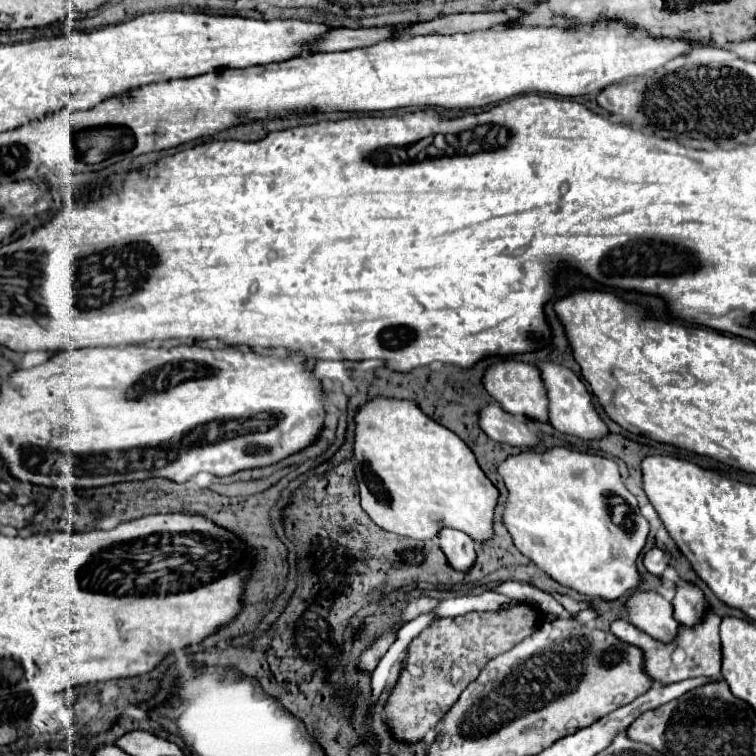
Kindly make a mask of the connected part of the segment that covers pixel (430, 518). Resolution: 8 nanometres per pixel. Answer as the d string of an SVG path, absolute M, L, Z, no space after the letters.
M376 397L370 403L366 403L358 413L356 413L356 441L354 441L354 459L356 459L356 479L360 485L360 497L362 497L362 509L368 513L368 517L382 527L384 531L402 535L402 537L410 537L416 541L430 541L434 537L440 535L442 529L452 527L458 529L466 535L470 535L472 541L476 543L486 543L494 537L494 511L496 511L496 503L498 503L498 489L492 485L492 481L484 475L484 471L480 469L480 465L476 463L476 457L472 455L470 447L466 447L466 443L454 435L452 431L440 427L436 421L426 419L426 415L420 411L420 407L416 407L412 401L398 401L398 399L384 399L384 397Z

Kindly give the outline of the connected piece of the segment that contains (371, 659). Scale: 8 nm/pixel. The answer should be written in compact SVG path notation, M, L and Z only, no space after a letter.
M392 633L392 635L386 635L386 637L380 637L366 653L362 653L362 657L360 657L360 669L374 671L376 665L378 665L378 661L380 661L382 655L386 653L386 649L394 643L394 639L396 639L394 633Z

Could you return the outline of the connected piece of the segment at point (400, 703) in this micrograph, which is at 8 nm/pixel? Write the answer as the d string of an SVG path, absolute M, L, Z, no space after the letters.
M518 603L512 609L498 611L498 613L466 613L462 617L452 617L452 619L440 619L434 621L428 629L424 629L412 643L406 659L402 661L402 673L398 679L398 685L394 687L384 711L386 711L386 721L392 727L392 735L398 741L408 741L416 743L426 737L428 731L434 731L438 721L448 713L448 707L452 707L460 693L476 681L484 665L494 659L500 653L510 651L514 645L518 645L524 637L532 635L540 627L540 611L532 605Z

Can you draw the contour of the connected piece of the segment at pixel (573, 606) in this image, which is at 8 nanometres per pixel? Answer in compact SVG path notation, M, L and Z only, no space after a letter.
M554 595L554 597L556 597L556 601L560 601L560 603L562 603L562 607L564 607L568 613L576 613L576 611L580 611L580 609L586 609L586 607L588 607L586 603L578 603L578 601L574 601L574 599L566 597L566 595Z

